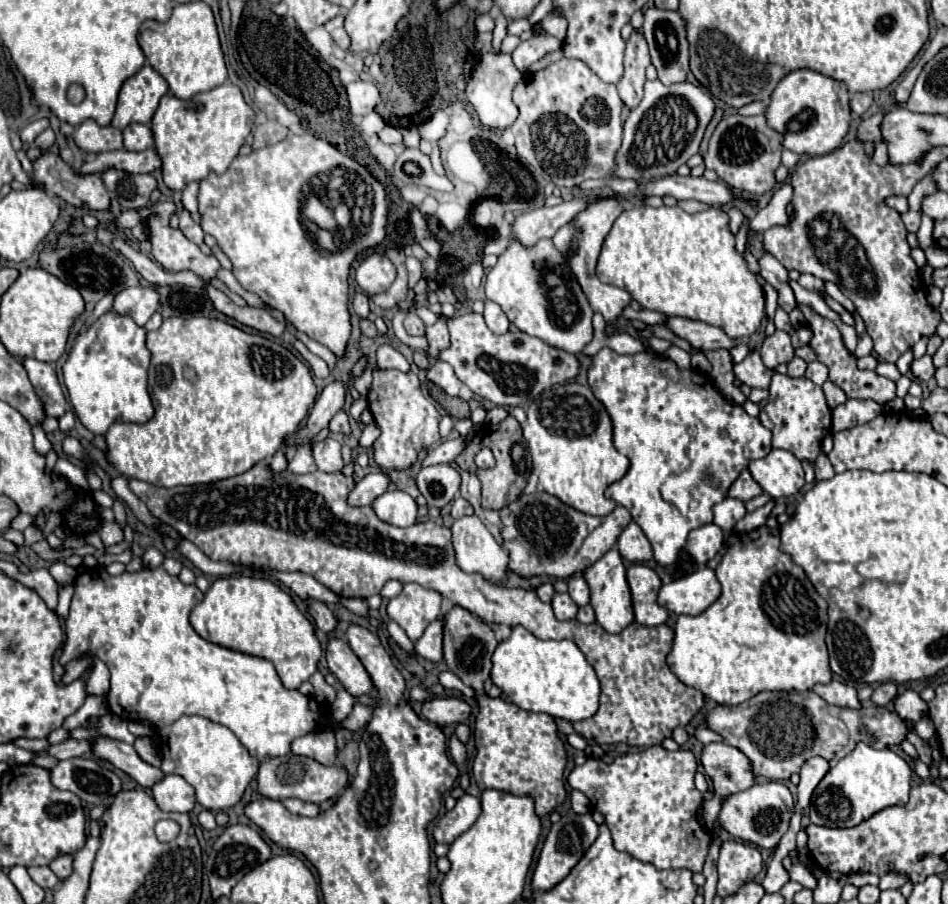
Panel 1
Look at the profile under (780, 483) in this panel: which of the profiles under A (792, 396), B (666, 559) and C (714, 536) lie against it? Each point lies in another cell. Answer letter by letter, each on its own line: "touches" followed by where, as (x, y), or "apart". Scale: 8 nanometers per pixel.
A: touches (788, 451)
B: touches (758, 458)
C: apart

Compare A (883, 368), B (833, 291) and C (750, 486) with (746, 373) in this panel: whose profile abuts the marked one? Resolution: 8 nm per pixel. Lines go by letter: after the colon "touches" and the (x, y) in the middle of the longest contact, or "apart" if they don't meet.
A: apart
B: apart
C: apart

